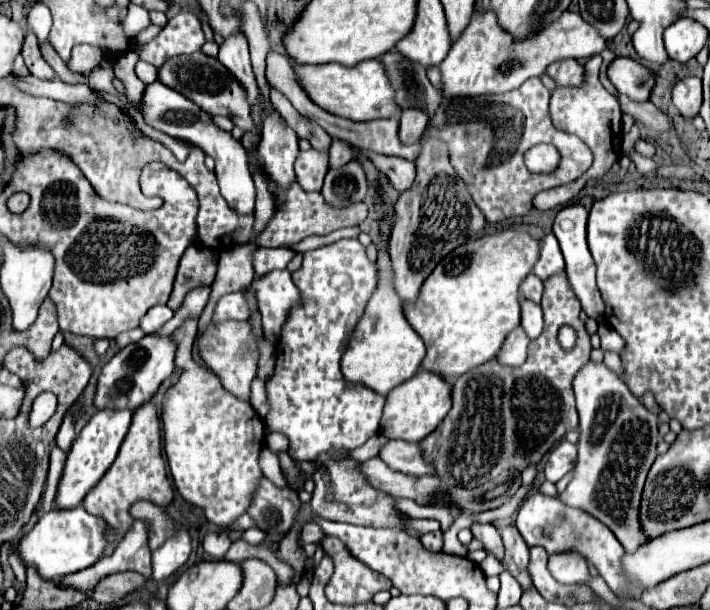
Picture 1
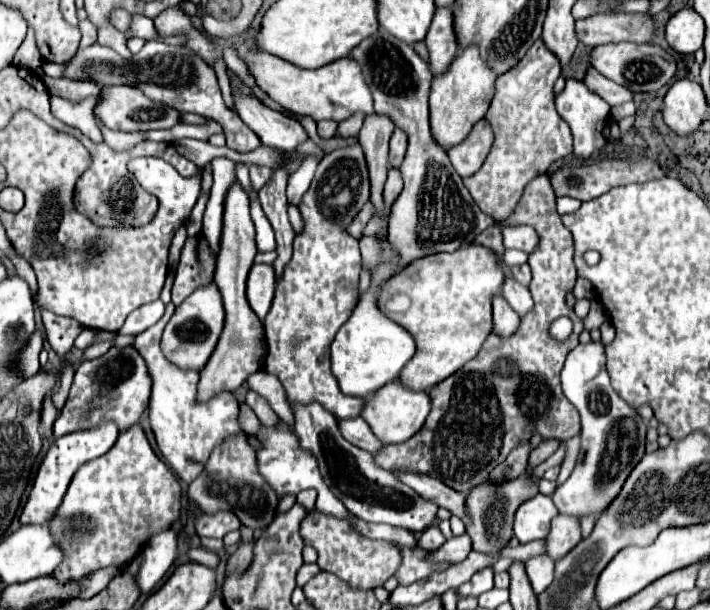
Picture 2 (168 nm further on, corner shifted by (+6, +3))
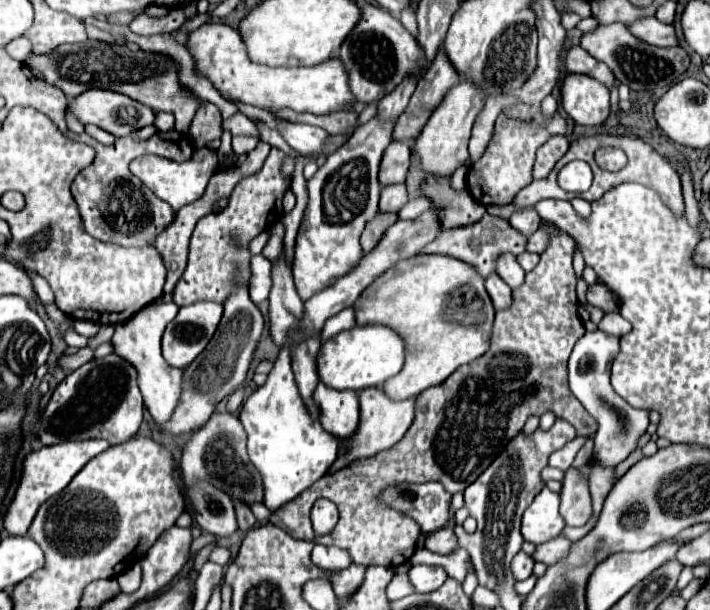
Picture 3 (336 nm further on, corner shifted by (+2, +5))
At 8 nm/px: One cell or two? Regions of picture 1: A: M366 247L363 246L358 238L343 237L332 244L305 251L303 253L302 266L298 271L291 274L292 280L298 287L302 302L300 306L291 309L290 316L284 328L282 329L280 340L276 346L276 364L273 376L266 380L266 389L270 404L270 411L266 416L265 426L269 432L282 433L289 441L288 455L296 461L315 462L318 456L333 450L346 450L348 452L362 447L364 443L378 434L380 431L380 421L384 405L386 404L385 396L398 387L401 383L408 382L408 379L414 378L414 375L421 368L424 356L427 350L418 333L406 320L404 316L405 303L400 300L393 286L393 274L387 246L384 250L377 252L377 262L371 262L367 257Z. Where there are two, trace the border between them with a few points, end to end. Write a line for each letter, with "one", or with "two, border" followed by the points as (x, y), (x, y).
A: two, border (376, 263), (377, 286), (351, 332), (340, 368), (350, 381), (365, 384), (384, 396)

